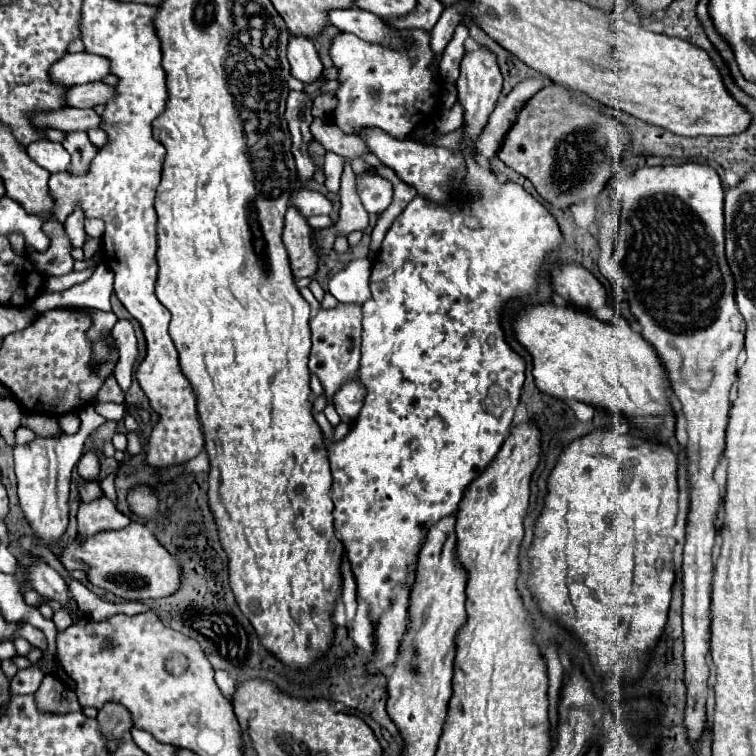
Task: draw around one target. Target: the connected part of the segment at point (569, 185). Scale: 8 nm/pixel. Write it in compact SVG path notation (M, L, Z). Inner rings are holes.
M554 83L543 87L523 105L515 123L505 133L497 157L513 171L527 177L547 203L557 209L569 209L579 201L595 199L599 191L605 189L609 175L613 175L613 167L623 159L629 143L631 133L627 131L627 127L623 127L623 123L619 123L615 117L603 115L593 107L571 100L566 89Z

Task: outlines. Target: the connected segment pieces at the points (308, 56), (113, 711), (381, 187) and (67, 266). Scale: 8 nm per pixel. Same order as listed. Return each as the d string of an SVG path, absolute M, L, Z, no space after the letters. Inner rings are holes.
M289 37L287 61L291 65L291 75L303 83L317 81L323 73L323 65L315 51L313 39L309 37Z
M107 703L103 709L99 709L97 721L99 721L101 733L109 741L111 751L117 747L117 739L121 739L123 735L129 735L129 729L133 727L129 711L119 703Z
M365 173L365 175L357 177L357 189L359 189L359 197L361 197L367 213L381 215L387 209L387 205L391 205L391 201L393 201L391 183L379 175Z
M47 221L43 225L43 231L49 235L51 243L49 249L43 255L29 255L33 265L43 275L65 275L73 271L73 257L71 257L71 243L65 233L65 227L55 221Z

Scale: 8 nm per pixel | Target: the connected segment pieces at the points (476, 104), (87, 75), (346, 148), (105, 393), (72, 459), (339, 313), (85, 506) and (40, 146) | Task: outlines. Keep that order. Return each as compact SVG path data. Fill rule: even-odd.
M475 49L467 51L461 59L461 75L457 79L457 91L459 91L459 101L465 107L465 125L467 125L467 135L473 139L481 129L485 127L491 111L495 109L495 103L501 95L501 85L503 77L497 65L497 57L489 49Z
M93 53L65 55L51 67L51 79L55 79L59 87L101 81L105 75L109 75L109 61Z
M315 119L311 123L311 133L313 139L325 147L325 151L333 151L345 159L355 159L359 155L369 153L369 147L363 145L361 137L345 135L339 127L335 127L327 119Z
M109 375L105 379L101 391L95 397L95 403L101 403L101 401L111 401L111 403L123 403L125 401L125 393L121 391L121 387L117 385L117 381L115 381L113 375Z
M88 405L80 411L80 433L68 435L63 433L55 439L43 439L37 437L35 441L27 445L17 445L15 451L15 473L17 473L17 493L21 509L25 511L25 517L35 533L33 541L41 545L49 545L61 539L61 535L67 529L67 515L69 515L69 481L71 471L75 463L81 457L85 441L95 429L106 422L93 406Z
M339 303L335 308L319 309L319 313L311 319L311 353L309 353L309 371L315 373L325 389L325 395L329 399L329 405L325 409L325 415L331 423L331 427L335 429L341 419L331 403L331 397L335 395L335 391L349 379L353 379L359 371L359 363L361 358L361 342L362 342L362 310L360 305Z
M99 497L91 503L79 503L79 513L77 513L77 527L79 535L91 537L99 531L107 529L121 529L127 527L131 521L123 513L117 511L115 503L107 497Z
M51 141L31 143L27 147L27 153L37 165L47 169L49 173L67 171L69 163L71 163L71 155L65 151L65 147L61 143L51 143Z

